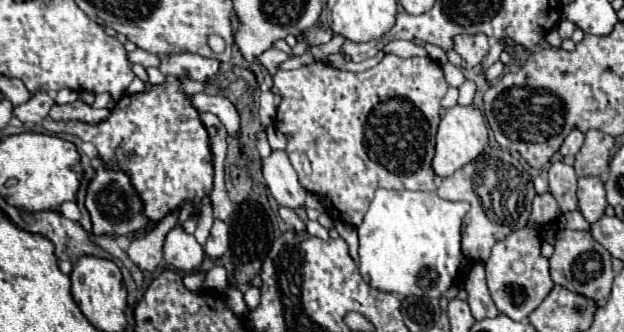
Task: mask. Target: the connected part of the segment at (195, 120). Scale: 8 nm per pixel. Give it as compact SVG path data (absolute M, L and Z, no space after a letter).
M170 75L170 77L166 77L164 83L152 85L148 91L142 91L136 95L124 95L110 111L110 117L102 123L90 125L90 123L82 123L82 121L54 121L54 119L46 117L42 121L42 127L50 133L70 133L70 135L80 137L82 141L90 141L98 149L98 155L114 155L114 151L116 151L116 157L106 161L106 165L110 169L120 169L130 177L132 185L136 187L136 191L140 193L142 201L144 201L144 215L148 219L162 221L166 217L166 213L182 207L186 199L190 199L194 203L194 207L200 209L200 197L204 197L212 191L214 169L212 169L210 139L208 139L208 131L206 131L204 123L200 121L198 111L192 107L192 97L182 91L180 81L182 81L182 77Z

